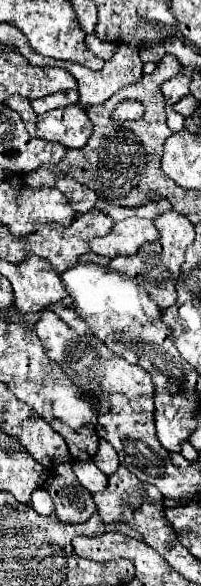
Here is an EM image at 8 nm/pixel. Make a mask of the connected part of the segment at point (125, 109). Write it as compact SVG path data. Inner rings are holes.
M122 100L114 114L112 114L112 120L114 122L124 122L124 120L140 120L144 116L144 106L138 102L138 100Z

